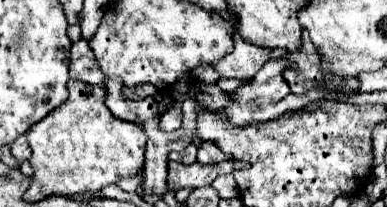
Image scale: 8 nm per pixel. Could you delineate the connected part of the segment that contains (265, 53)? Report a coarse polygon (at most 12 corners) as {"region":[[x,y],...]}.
{"region":[[234,35],[234,51],[214,67],[226,79],[254,77],[286,49],[258,49]]}

